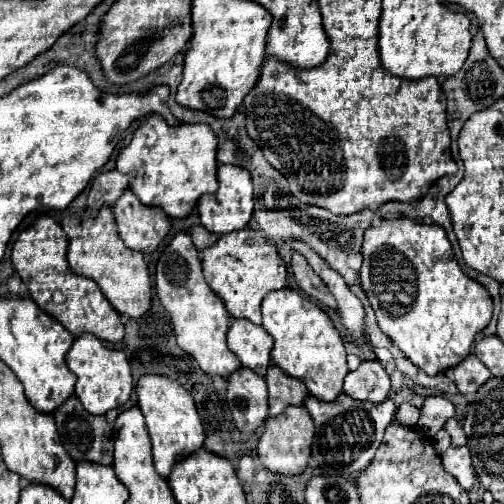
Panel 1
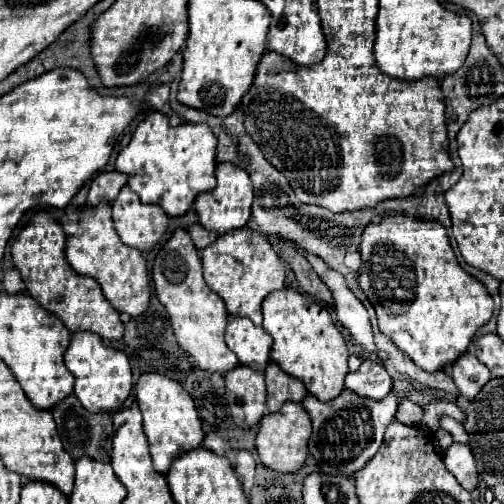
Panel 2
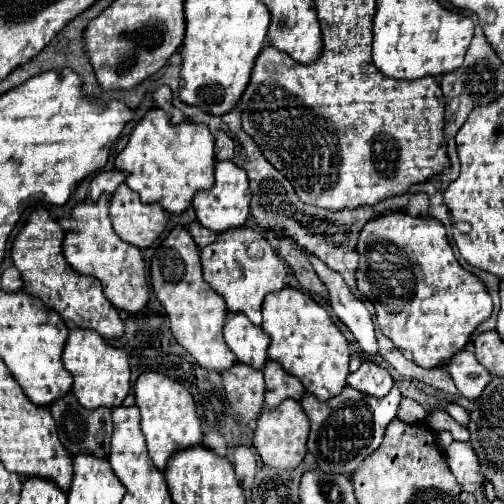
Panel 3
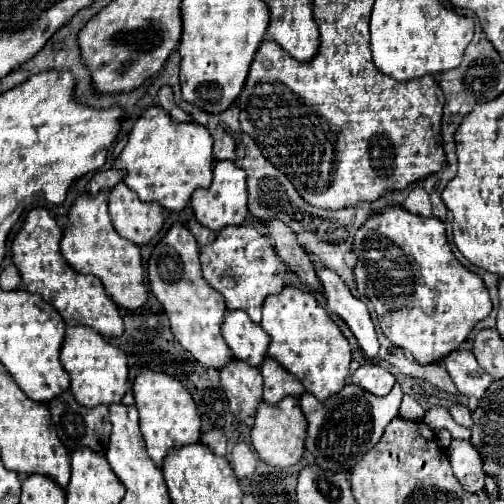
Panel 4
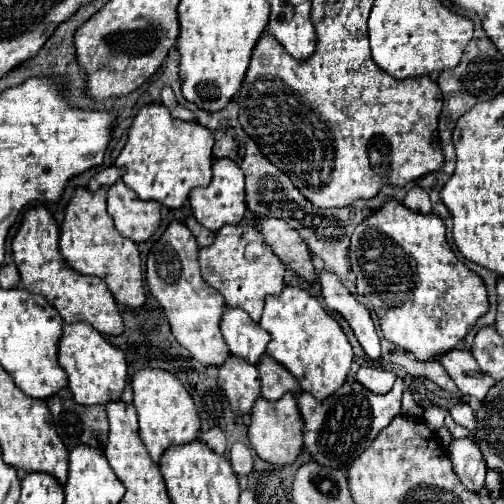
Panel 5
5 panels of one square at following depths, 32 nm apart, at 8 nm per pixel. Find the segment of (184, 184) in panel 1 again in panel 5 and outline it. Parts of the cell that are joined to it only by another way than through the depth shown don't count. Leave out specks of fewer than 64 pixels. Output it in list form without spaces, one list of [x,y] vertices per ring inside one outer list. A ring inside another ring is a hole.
[[[162,104],[144,106],[128,130],[128,142],[116,166],[124,168],[124,184],[142,200],[156,200],[166,208],[178,210],[196,186],[208,186],[212,180],[212,134],[200,124],[174,120]]]

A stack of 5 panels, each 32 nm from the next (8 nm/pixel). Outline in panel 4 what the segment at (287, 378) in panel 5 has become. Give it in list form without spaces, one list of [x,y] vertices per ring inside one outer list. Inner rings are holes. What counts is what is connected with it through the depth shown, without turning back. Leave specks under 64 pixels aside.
[[[266,358],[260,372],[264,376],[264,400],[268,400],[268,404],[276,404],[284,396],[304,394],[304,386],[300,384],[300,380],[296,380],[296,376],[286,372],[276,360]]]

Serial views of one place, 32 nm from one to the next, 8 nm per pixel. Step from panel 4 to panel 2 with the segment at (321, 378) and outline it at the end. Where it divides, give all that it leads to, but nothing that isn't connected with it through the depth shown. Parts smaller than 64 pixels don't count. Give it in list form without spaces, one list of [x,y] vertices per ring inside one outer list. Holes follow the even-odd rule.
[[[282,288],[264,298],[262,316],[264,330],[274,338],[270,350],[272,362],[276,362],[290,376],[302,380],[306,390],[318,400],[328,402],[336,398],[344,390],[344,376],[348,374],[348,350],[328,310],[294,288]]]

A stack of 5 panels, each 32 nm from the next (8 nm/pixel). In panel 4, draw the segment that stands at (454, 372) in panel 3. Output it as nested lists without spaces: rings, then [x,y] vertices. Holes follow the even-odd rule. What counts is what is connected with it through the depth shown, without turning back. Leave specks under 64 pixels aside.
[[[456,350],[442,360],[448,374],[452,376],[460,394],[468,398],[482,398],[486,388],[492,384],[492,376],[480,368],[470,350]]]

